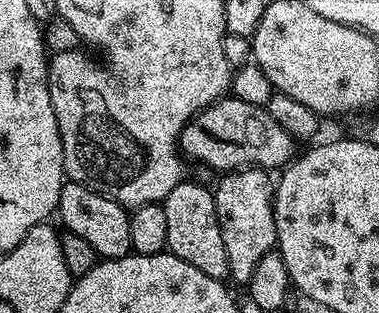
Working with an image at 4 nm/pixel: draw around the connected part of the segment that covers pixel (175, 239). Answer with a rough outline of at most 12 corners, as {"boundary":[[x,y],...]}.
{"boundary":[[184,181],[162,204],[167,251],[226,280],[215,193]]}

